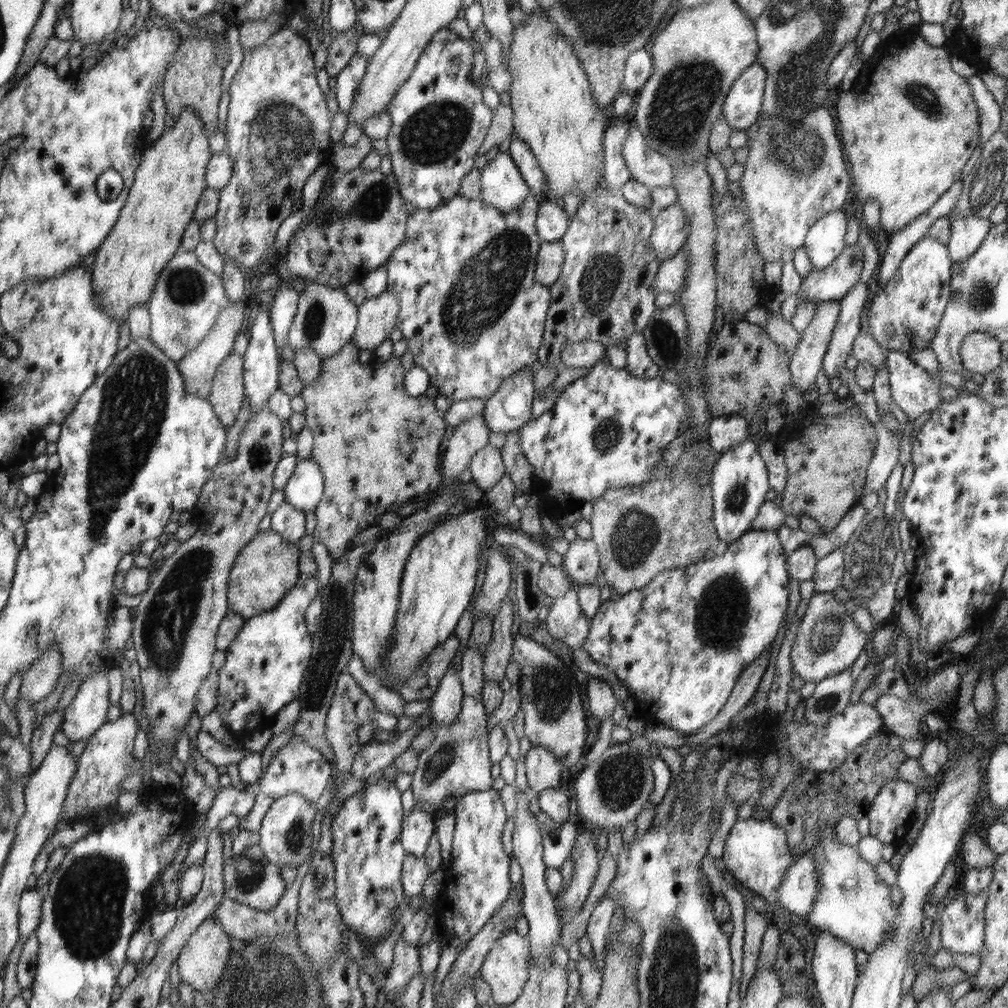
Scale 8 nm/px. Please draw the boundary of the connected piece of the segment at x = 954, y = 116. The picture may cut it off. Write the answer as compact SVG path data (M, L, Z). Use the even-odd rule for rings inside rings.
M918 36L912 38L912 42L904 42L896 48L896 60L894 60L894 48L888 50L888 46L881 44L876 50L876 53L866 62L864 62L860 76L855 81L850 91L839 90L838 101L836 102L836 116L838 116L838 132L840 132L842 148L845 150L846 156L850 161L850 172L854 178L854 197L858 202L868 202L874 200L880 204L880 224L887 233L896 233L898 230L906 227L913 220L918 219L918 216L924 215L926 211L938 202L938 199L948 191L948 188L954 182L957 182L962 175L962 170L966 166L966 162L974 149L976 148L979 137L979 112L978 104L972 98L972 88L968 84L966 77L956 73L951 65L951 55L947 52L947 48L937 47L924 42L925 38Z

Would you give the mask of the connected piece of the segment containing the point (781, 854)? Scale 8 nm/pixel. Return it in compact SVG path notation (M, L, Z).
M752 816L740 820L730 829L723 849L720 866L753 895L764 898L768 903L777 902L782 880L791 864L798 859L789 848L786 830L770 820L758 820Z

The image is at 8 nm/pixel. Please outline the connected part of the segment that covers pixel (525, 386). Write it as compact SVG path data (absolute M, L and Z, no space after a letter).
M536 359L522 371L506 379L497 392L485 401L483 416L493 433L520 430L532 417L534 374L542 363Z

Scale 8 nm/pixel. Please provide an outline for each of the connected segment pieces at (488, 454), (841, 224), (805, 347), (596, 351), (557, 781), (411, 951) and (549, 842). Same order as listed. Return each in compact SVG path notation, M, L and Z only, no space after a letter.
M486 443L484 448L473 455L467 470L472 473L472 481L484 490L498 484L498 480L504 477L504 464L500 458L500 450Z
M834 211L824 215L814 223L808 231L804 249L816 269L830 266L844 248L846 236L846 214L844 211Z
M840 300L821 302L816 307L812 323L802 334L802 341L791 351L790 384L798 387L804 394L810 385L816 382L816 376L822 368L822 360L833 338L834 328L840 318Z
M595 340L572 342L562 347L561 365L570 368L590 368L605 356L606 347Z
M532 745L525 755L524 764L528 779L527 786L534 796L540 794L542 789L561 788L562 772L565 766L563 761L555 757L548 748L542 745Z
M402 938L396 942L394 960L390 966L388 978L382 986L387 996L392 996L398 990L404 990L412 976L421 974L419 951L416 947L408 945Z
M565 822L548 834L543 834L542 858L546 867L561 869L565 858L570 856L573 843L573 834L570 832L570 822Z

